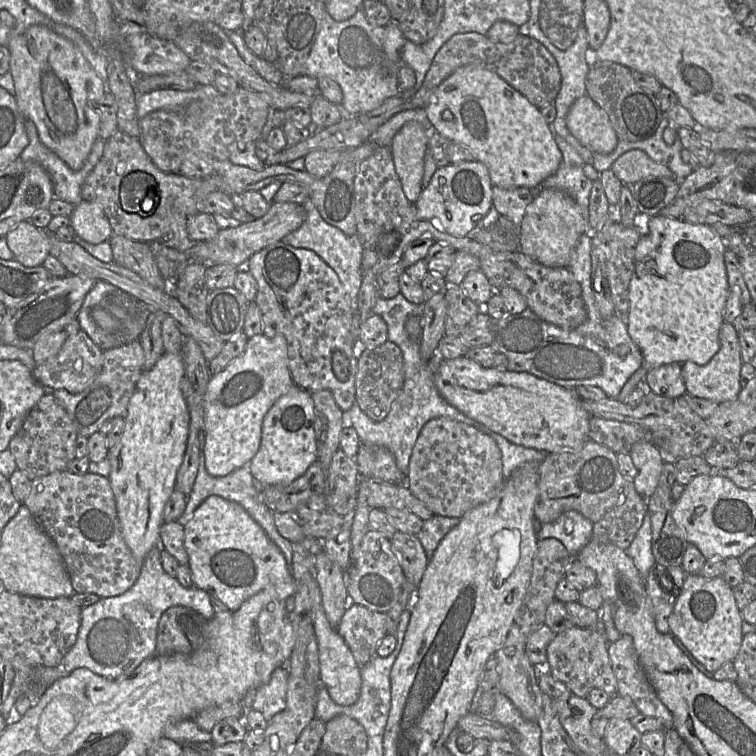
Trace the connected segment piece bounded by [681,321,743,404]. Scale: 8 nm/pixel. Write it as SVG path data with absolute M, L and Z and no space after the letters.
M723 322L719 331L719 351L705 365L698 365L692 361L686 361L681 366L681 375L685 384L686 393L718 404L735 400L741 391L740 372L742 357L738 342L738 332L733 323Z

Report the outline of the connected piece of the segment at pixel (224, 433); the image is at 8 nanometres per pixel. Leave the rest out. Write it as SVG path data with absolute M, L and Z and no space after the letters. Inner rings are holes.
M283 335L248 338L243 352L210 378L203 397L205 411L205 467L214 477L226 476L248 466L260 447L263 419L276 402L296 385L288 368L287 342Z

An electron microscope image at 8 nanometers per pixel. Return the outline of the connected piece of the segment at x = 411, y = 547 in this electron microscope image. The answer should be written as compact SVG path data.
M397 531L390 541L407 581L417 589L429 562L420 541L416 535Z

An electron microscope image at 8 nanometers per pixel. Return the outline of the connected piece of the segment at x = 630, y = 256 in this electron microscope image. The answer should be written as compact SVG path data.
M619 222L594 232L592 239L592 246L601 248L606 255L606 274L615 308L614 315L621 317L625 323L629 310L629 284L635 269L636 246L641 237L637 225L626 227Z

